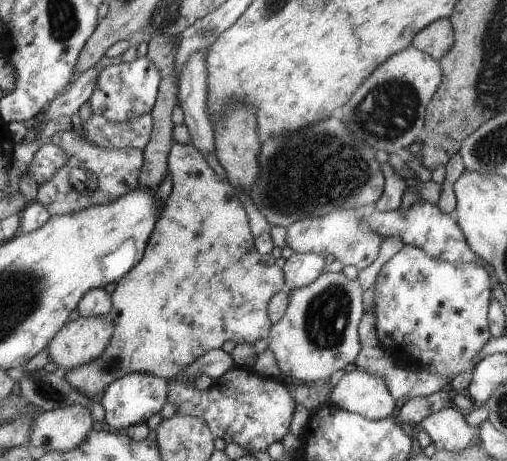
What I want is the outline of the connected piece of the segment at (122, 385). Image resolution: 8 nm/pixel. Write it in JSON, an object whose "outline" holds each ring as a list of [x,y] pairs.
{"outline":[[[132,372],[109,383],[102,395],[98,398],[104,409],[103,421],[105,425],[114,430],[124,429],[136,423],[146,423],[148,417],[159,413],[164,407],[167,396],[167,380],[162,377],[145,374],[144,372]]]}

